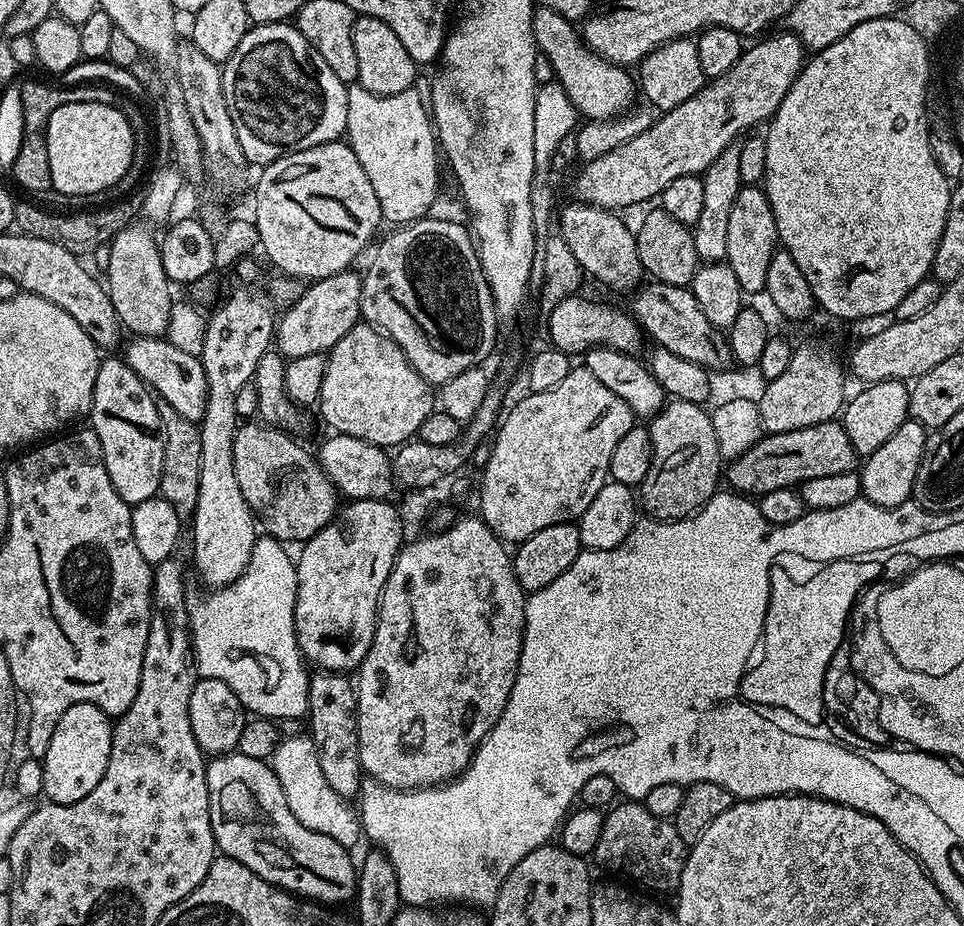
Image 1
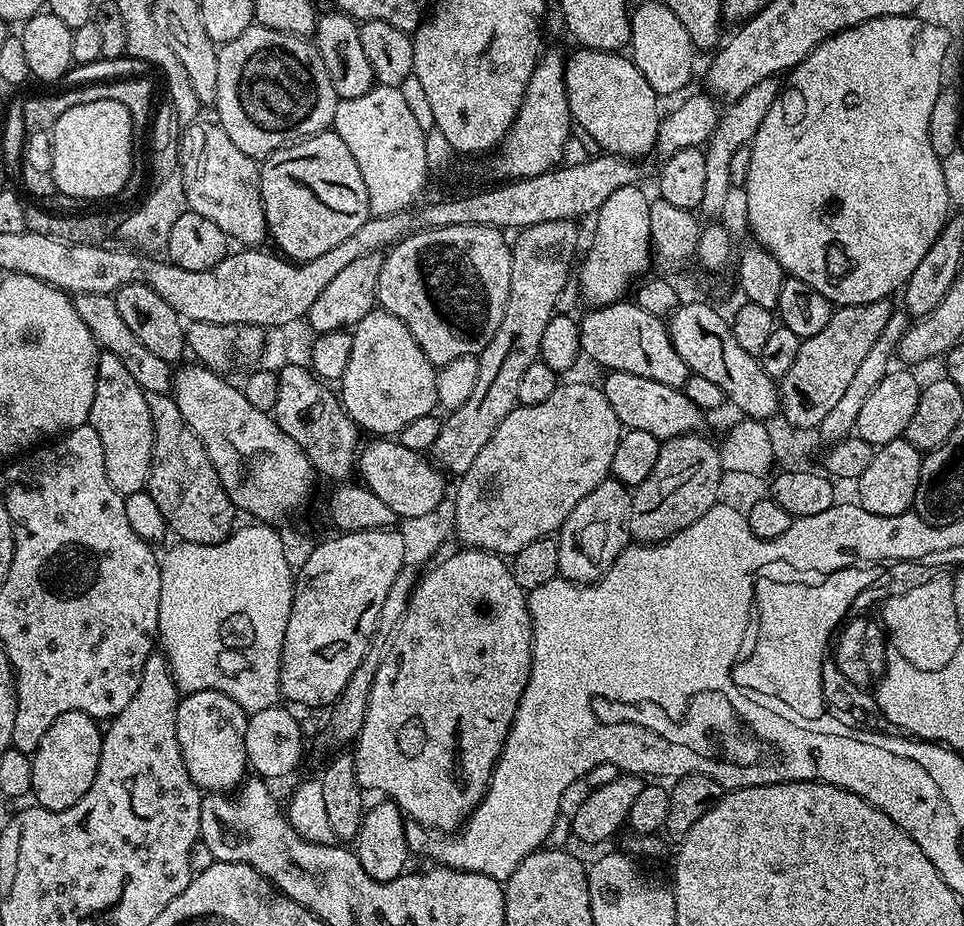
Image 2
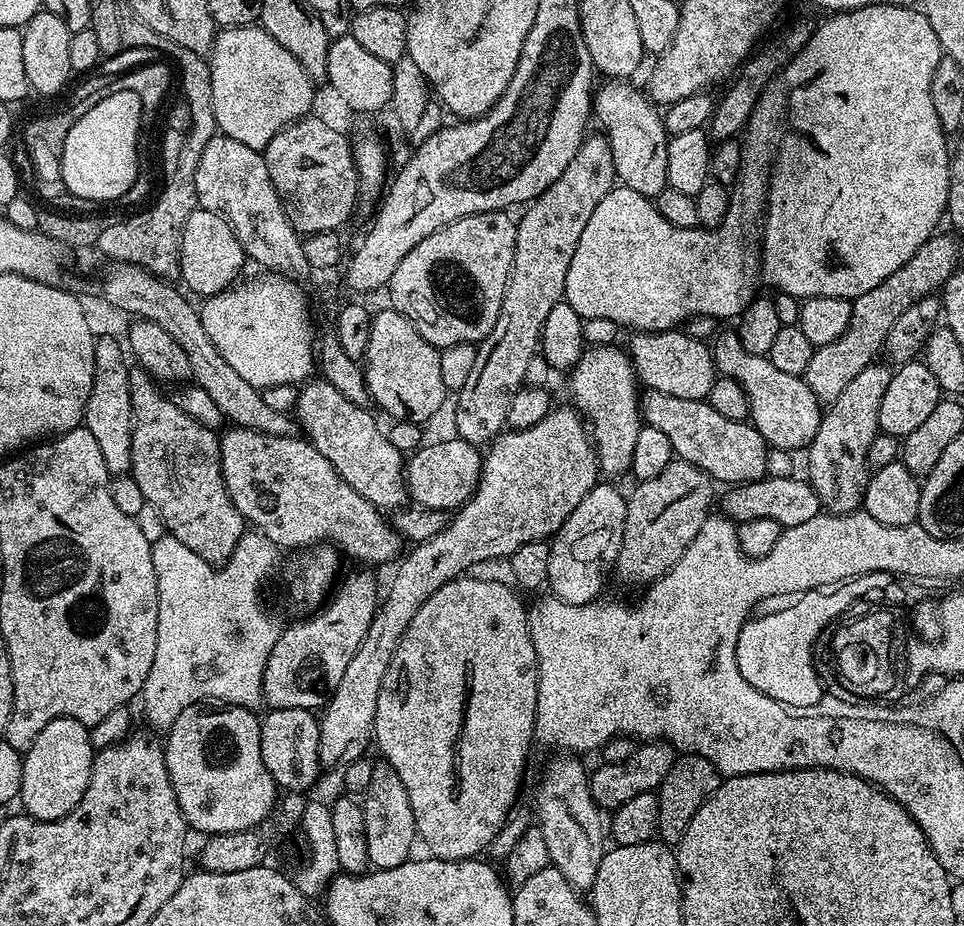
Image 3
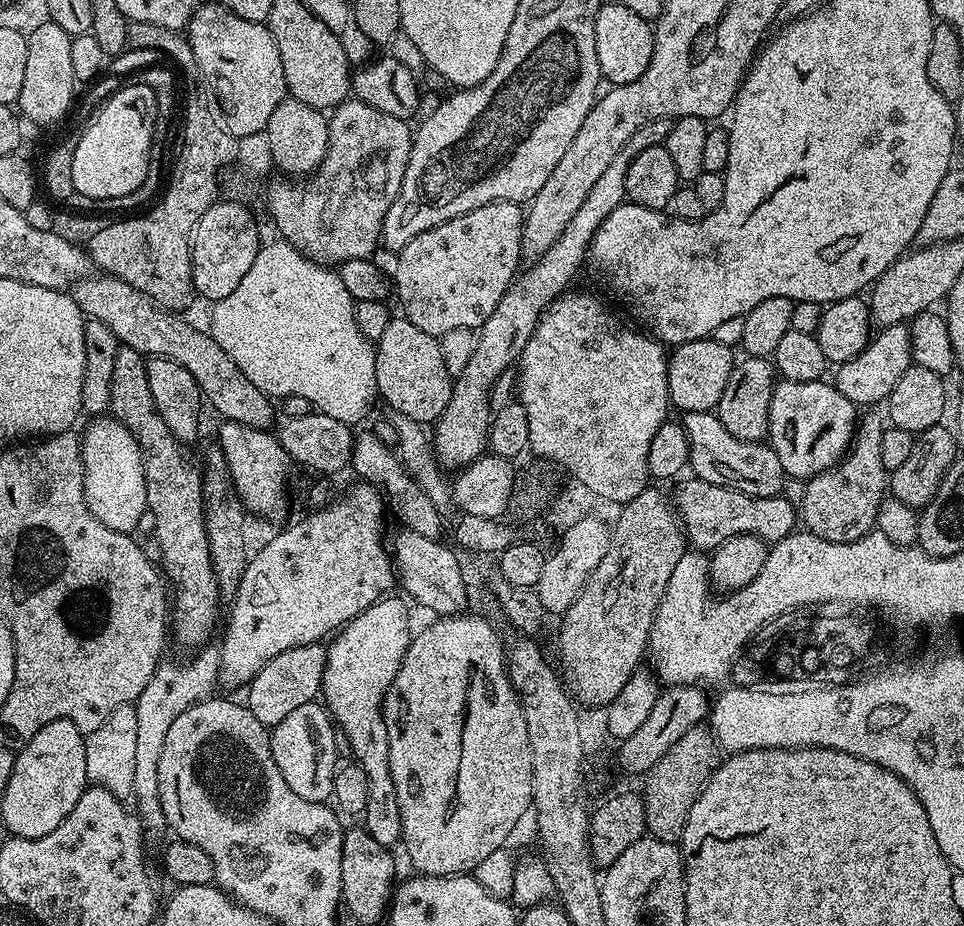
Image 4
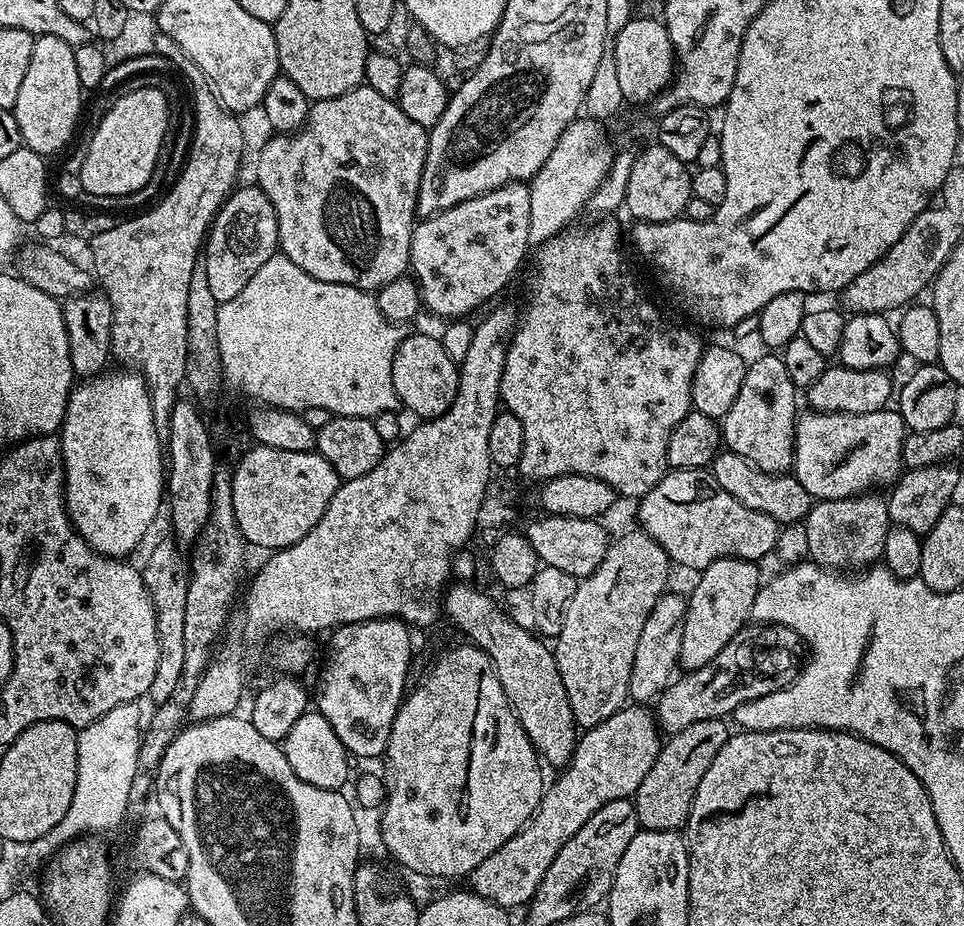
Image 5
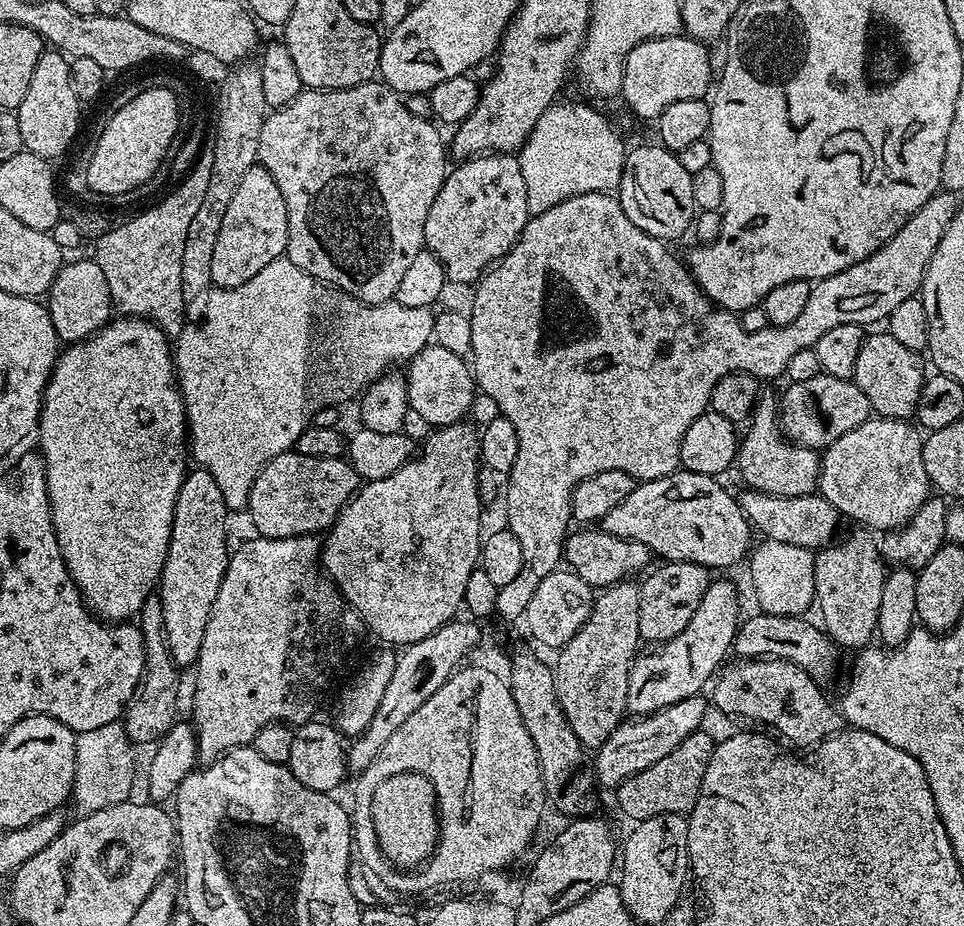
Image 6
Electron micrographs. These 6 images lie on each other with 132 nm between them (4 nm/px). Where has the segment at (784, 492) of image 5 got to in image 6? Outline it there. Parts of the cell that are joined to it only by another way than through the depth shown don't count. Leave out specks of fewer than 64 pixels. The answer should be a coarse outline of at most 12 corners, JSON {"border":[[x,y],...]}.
{"border":[[744,490],[744,517],[763,539],[819,550],[840,511],[819,494]]}

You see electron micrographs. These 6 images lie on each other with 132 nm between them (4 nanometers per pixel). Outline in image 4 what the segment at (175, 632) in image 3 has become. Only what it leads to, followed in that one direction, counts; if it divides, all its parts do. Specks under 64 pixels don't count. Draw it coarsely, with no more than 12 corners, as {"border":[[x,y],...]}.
{"border":[[219,655],[161,663],[134,705],[132,796],[149,841],[168,828],[158,762],[170,722],[209,699]]}

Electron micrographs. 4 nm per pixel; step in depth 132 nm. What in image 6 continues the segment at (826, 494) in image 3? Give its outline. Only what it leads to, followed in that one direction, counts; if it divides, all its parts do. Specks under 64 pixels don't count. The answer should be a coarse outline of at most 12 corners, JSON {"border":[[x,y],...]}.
{"border":[[863,527],[815,553],[815,603],[829,638],[877,635],[886,561]]}

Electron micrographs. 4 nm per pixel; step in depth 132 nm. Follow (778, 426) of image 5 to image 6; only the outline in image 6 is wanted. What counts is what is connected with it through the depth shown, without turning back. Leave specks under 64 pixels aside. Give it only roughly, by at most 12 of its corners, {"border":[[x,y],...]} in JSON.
{"border":[[768,436],[739,449],[749,489],[811,496],[821,453]]}

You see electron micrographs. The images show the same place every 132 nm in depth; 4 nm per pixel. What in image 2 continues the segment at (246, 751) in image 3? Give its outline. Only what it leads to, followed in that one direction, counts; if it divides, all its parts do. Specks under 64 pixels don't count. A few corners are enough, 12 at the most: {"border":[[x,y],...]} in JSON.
{"border":[[211,688],[178,706],[178,742],[205,793],[249,771],[249,713]]}

